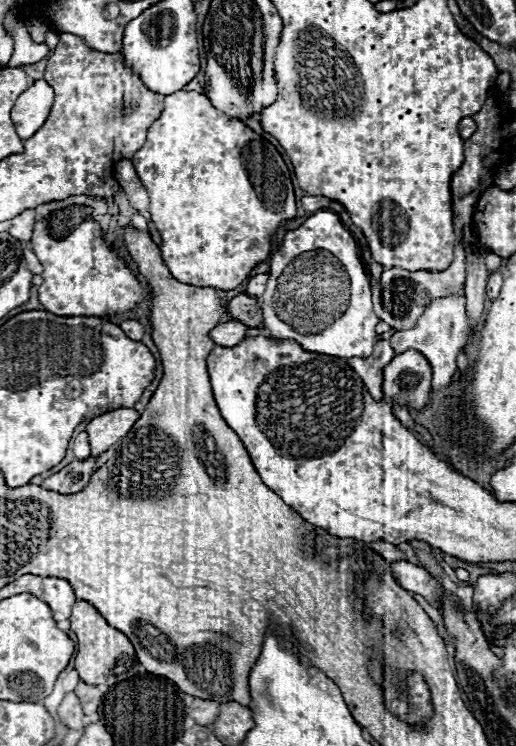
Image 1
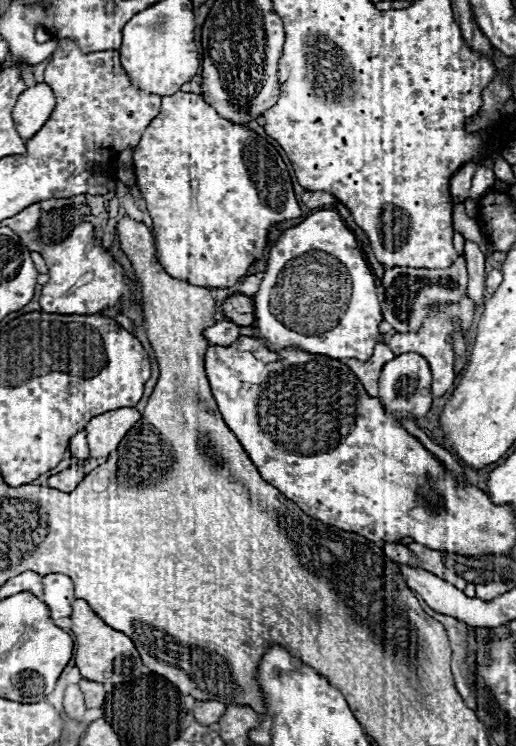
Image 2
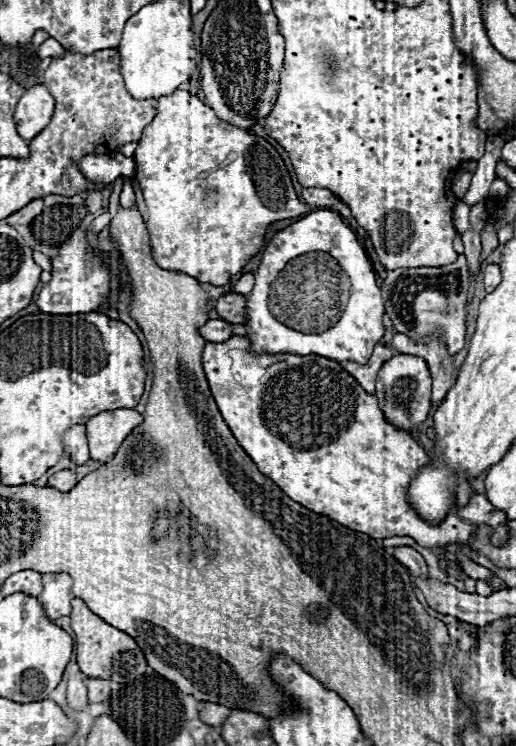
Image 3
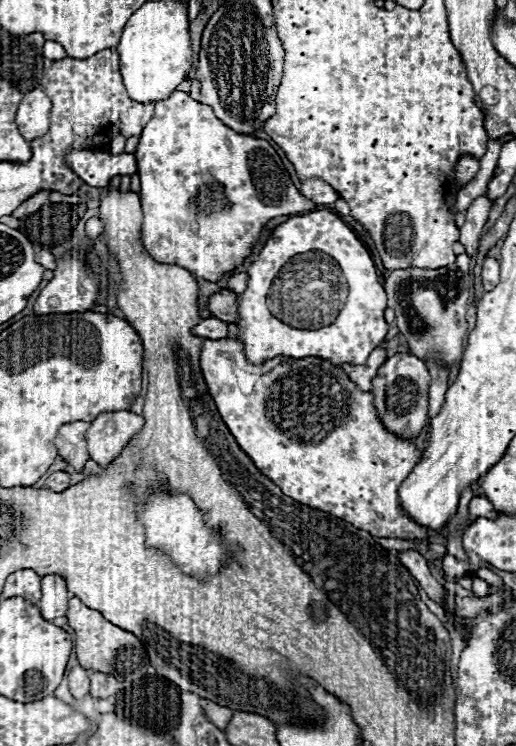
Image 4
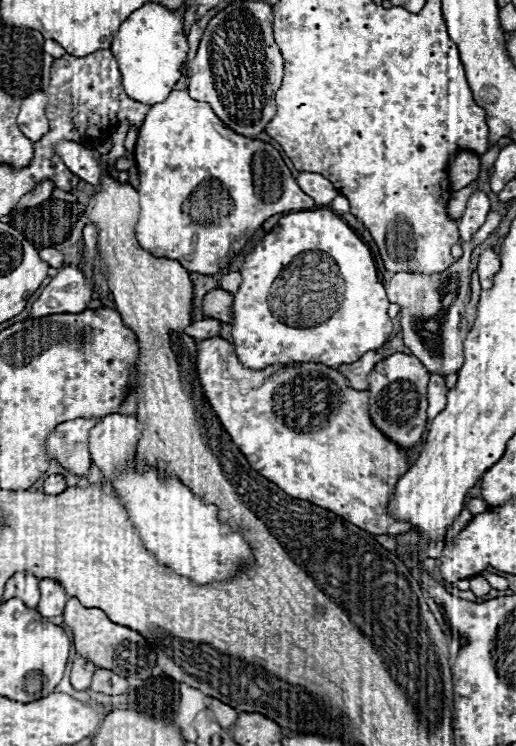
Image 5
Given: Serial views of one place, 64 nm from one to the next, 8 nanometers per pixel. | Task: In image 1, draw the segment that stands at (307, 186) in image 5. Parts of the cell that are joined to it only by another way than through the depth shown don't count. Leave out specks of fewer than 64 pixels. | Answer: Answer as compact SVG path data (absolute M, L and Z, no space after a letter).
M306 194L306 196L302 196L302 206L306 208L306 212L318 212L318 210L324 210L324 208L328 208L330 206L330 198L326 198L326 196L310 196L310 194Z

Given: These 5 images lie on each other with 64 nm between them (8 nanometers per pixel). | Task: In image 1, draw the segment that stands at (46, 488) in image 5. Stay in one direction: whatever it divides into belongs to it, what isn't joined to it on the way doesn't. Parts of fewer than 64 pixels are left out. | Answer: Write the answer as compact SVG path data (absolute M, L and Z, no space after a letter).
M92 456L86 458L86 460L76 460L76 462L68 464L66 468L62 468L60 472L48 476L42 482L42 486L48 488L48 490L56 490L60 494L80 492L88 484L88 480L94 472L94 460L96 458L92 458Z

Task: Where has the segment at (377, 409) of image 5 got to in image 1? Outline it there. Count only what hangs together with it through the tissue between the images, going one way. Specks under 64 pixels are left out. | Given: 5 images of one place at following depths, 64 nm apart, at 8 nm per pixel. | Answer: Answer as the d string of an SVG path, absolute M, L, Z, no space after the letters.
M406 350L392 358L384 368L382 392L392 406L414 408L420 412L430 402L430 380L432 370L428 360L416 350Z

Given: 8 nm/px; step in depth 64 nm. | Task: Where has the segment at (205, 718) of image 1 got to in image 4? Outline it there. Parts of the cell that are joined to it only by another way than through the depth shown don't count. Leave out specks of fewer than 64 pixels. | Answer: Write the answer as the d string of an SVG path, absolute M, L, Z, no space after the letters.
M202 700L200 704L202 704L202 710L204 710L204 714L208 716L208 720L210 720L212 724L220 726L222 730L228 726L228 722L230 722L232 716L234 716L234 710L226 708L226 706L220 706L220 704L212 702L212 700Z

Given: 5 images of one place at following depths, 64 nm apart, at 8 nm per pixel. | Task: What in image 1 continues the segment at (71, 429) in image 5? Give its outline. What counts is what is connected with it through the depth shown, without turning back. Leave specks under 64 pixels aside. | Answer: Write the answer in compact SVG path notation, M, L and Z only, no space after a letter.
M80 432L76 438L74 438L74 448L72 448L74 456L78 460L84 460L90 456L90 446L88 446L88 434L86 432Z

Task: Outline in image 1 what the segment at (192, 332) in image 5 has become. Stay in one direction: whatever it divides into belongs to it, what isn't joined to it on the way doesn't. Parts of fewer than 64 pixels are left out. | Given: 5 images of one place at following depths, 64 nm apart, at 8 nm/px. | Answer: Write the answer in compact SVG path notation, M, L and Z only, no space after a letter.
M230 320L230 322L218 324L216 328L212 328L212 330L210 330L210 338L212 338L214 344L218 344L218 346L232 348L232 346L236 346L242 338L246 338L246 330L248 330L248 326L236 322L236 320Z

